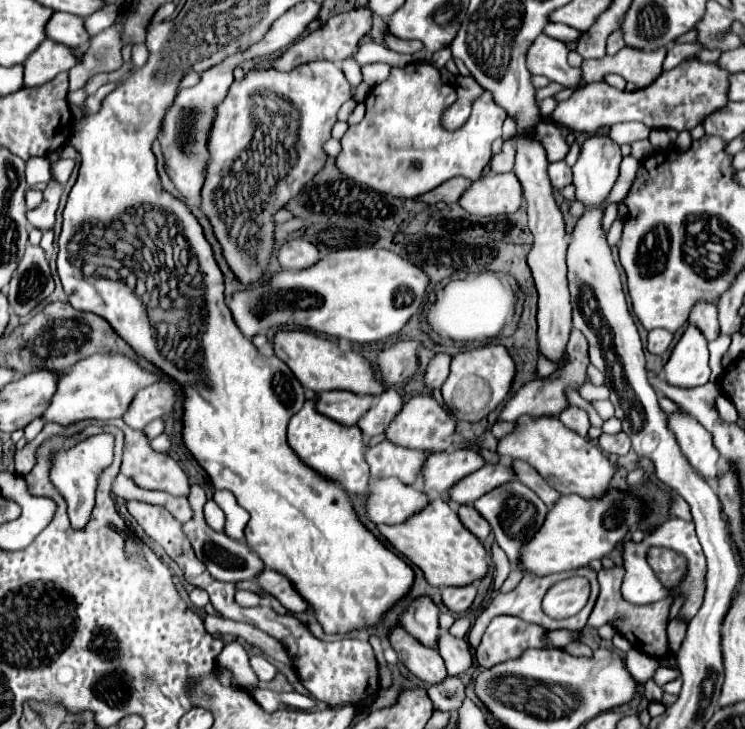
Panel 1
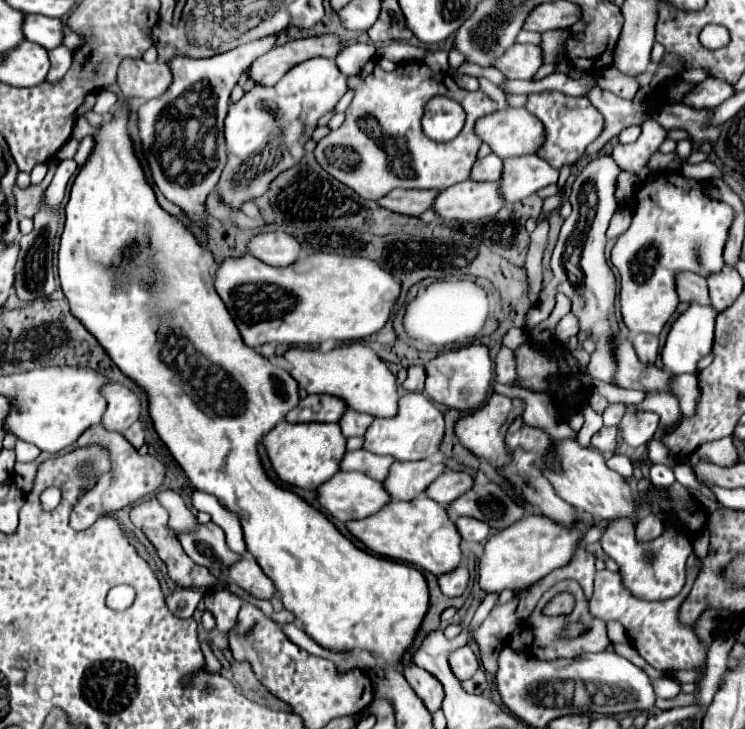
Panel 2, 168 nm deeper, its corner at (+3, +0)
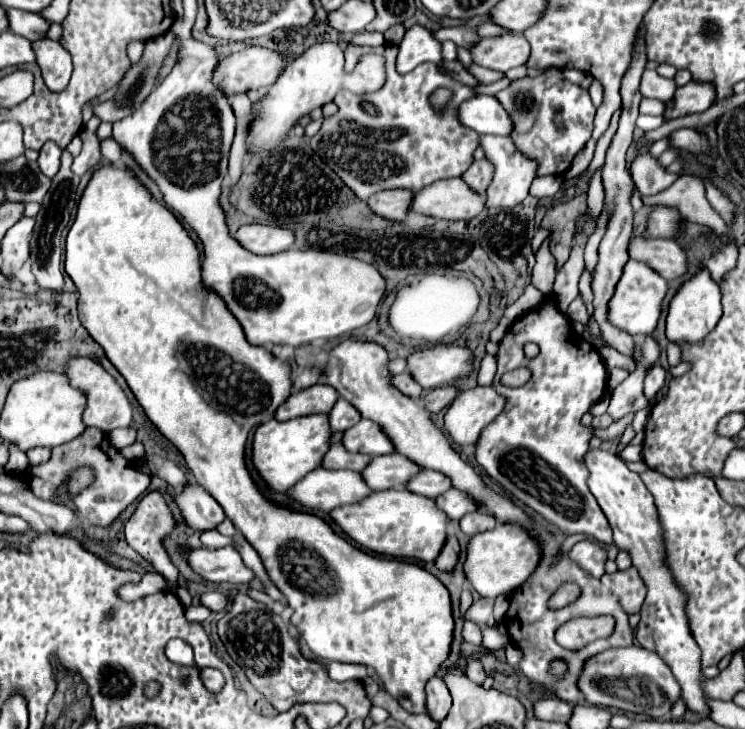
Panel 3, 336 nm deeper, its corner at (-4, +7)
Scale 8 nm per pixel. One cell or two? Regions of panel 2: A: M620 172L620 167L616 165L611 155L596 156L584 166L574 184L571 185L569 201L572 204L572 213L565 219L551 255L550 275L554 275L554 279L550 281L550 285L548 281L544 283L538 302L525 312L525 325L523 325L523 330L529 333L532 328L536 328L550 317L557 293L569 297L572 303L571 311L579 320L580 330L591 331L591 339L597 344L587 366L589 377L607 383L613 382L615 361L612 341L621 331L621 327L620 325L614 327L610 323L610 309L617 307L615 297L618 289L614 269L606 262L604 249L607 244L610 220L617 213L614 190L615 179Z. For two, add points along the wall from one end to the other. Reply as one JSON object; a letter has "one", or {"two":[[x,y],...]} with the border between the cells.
{"A":"one"}

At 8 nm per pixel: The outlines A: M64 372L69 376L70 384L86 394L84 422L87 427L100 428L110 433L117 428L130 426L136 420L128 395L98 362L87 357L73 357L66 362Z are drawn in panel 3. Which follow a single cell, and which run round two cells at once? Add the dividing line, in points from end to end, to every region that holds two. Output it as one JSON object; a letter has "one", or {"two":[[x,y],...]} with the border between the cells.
{"A":"one"}

